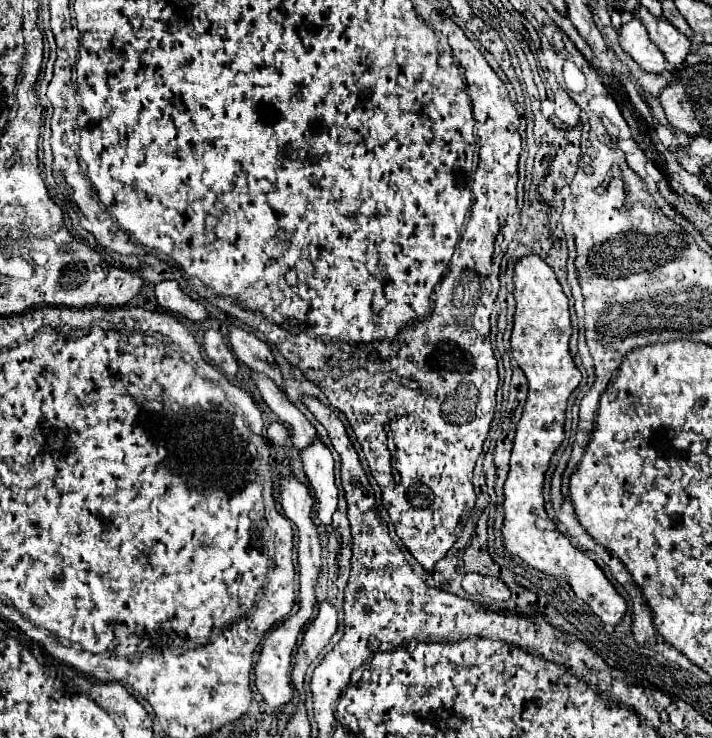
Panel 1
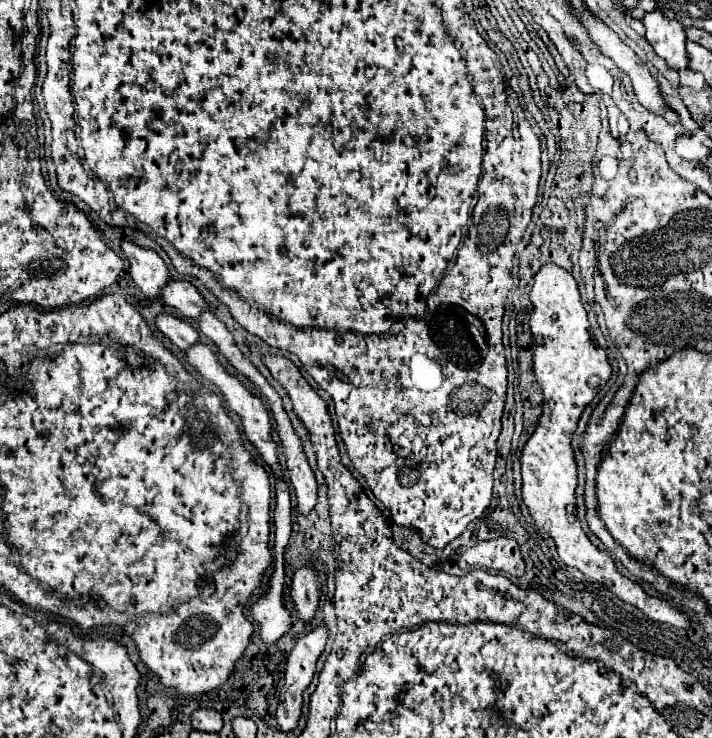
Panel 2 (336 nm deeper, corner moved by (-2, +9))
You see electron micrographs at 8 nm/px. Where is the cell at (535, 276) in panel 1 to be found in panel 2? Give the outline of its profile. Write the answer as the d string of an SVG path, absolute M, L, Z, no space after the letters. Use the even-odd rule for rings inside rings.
M543 265L535 275L533 275L533 287L531 287L531 303L533 303L533 313L529 319L529 327L533 333L533 369L535 369L535 377L537 383L543 389L543 413L539 417L539 423L533 431L533 435L529 437L529 441L523 447L521 453L521 475L523 475L523 503L529 509L529 515L533 517L535 525L543 531L549 533L549 537L555 541L559 557L565 565L579 569L583 575L603 583L607 589L611 589L621 601L641 609L651 621L657 623L667 623L673 627L689 627L687 617L671 607L669 603L665 603L659 597L651 597L647 595L641 585L633 579L623 577L617 569L613 559L599 551L589 537L583 533L581 523L577 521L575 515L575 487L577 487L577 465L573 459L573 449L571 449L571 435L577 429L577 421L585 409L585 405L597 395L597 391L607 383L609 375L611 375L611 365L605 357L605 351L601 347L595 345L595 341L591 339L589 333L589 321L587 321L587 311L581 303L581 295L577 289L577 281L571 277L569 271L557 267L557 265Z

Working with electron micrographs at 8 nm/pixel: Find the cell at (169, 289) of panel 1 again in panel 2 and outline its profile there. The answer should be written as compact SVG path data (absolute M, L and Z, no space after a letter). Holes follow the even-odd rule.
M127 239L121 243L121 249L129 261L129 273L135 285L147 297L161 297L161 285L165 285L165 279L169 279L169 271L163 259L155 251L141 249Z

